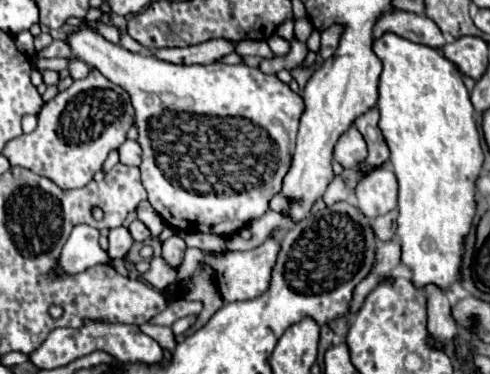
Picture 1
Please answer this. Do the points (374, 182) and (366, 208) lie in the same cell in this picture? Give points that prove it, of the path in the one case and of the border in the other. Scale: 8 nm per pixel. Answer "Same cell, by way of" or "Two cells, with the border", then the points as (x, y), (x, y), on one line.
Same cell, by way of (368, 194)

